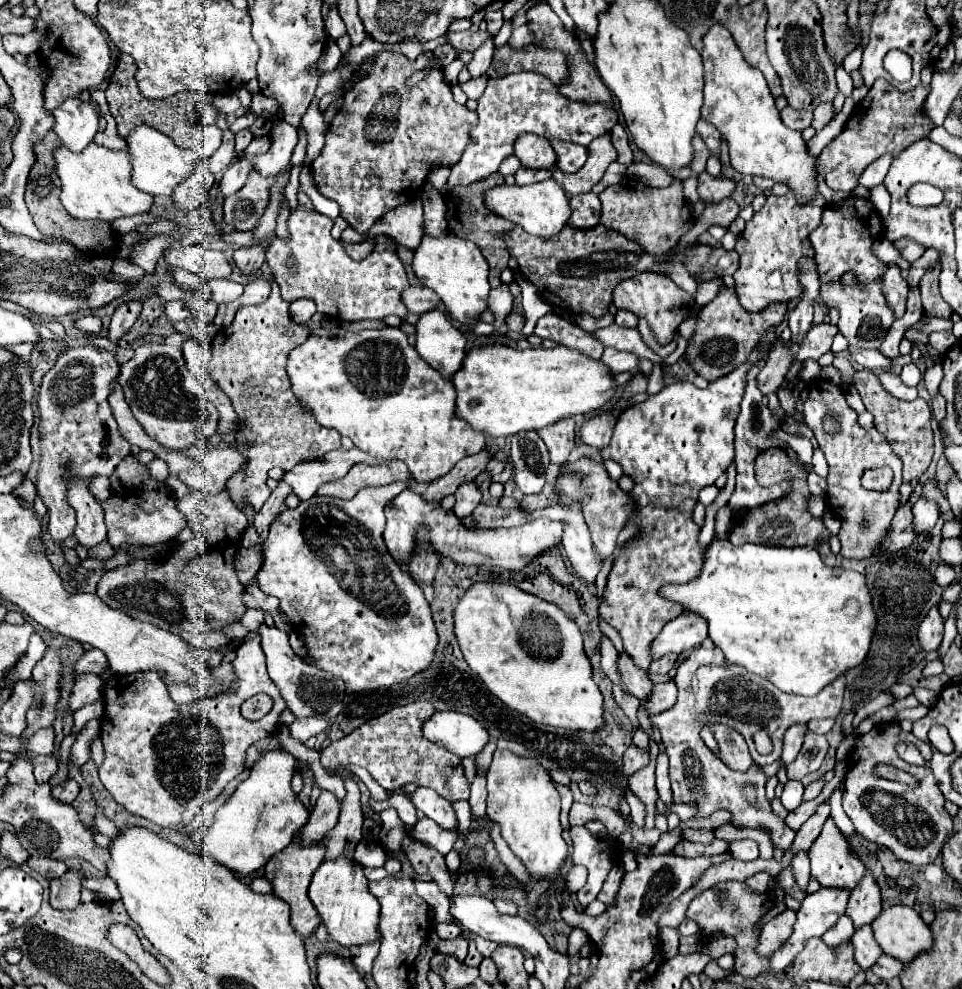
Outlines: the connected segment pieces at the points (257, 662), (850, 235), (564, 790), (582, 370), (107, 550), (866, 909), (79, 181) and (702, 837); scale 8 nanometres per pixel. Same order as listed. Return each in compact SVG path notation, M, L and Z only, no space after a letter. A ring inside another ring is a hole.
M259 635L251 641L243 641L237 647L237 657L231 665L237 677L235 687L211 699L201 699L189 705L177 705L171 699L161 675L155 671L121 675L117 681L113 677L105 683L105 715L101 719L101 739L105 747L105 759L99 767L99 777L105 789L127 811L143 819L149 819L161 827L177 831L185 829L195 819L195 815L201 813L201 805L215 801L225 789L225 785L245 769L247 749L259 739L277 733L279 717L287 709L287 703L279 695L279 689L275 687L271 677L267 675ZM257 693L267 693L273 699L273 709L259 721L247 721L241 715L241 703Z
M849 197L841 203L829 203L823 211L821 225L809 235L809 241L815 249L815 261L821 277L821 299L827 307L837 307L841 319L837 323L839 331L845 335L849 345L861 349L879 349L889 327L895 321L895 313L887 305L879 277L885 273L885 263L879 261L871 245L883 233L881 217L875 213L873 205L861 197ZM845 271L853 271L859 279L855 287L843 287L839 277Z
M557 783L557 791L561 798L561 812L560 812L560 822L563 829L570 829L569 824L569 811L571 808L571 803L573 803L573 793L567 785L559 785Z
M499 343L473 347L451 381L457 391L457 417L489 437L509 437L521 429L541 429L563 417L589 413L605 405L617 389L609 367L563 345L523 351Z
M105 539L105 543L91 547L91 549L89 549L89 557L91 557L91 559L109 559L109 557L113 557L113 547L111 547L111 543Z
M867 869L863 881L859 881L859 887L851 891L845 913L853 919L855 927L861 927L865 923L871 923L879 915L879 911L881 911L881 887L873 877L873 871Z
M93 141L83 151L73 153L61 143L55 149L55 171L61 179L61 203L75 219L113 221L125 215L147 213L153 203L151 195L131 183L131 157L127 149L111 151Z
M683 827L681 829L681 839L685 841L693 841L693 843L711 843L715 839L713 829L691 829L691 827Z

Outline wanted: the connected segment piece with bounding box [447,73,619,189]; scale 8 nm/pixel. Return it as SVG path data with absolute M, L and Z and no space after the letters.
M513 73L501 79L489 79L483 97L477 101L479 123L471 129L471 141L463 157L451 167L447 189L471 185L483 177L495 173L501 161L513 155L513 143L521 133L537 133L545 139L563 139L577 145L589 145L595 137L609 133L617 123L617 111L613 107L589 105L565 99L553 81L539 73Z

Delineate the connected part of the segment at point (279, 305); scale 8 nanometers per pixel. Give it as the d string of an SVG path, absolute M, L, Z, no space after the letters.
M275 283L271 287L273 291L265 303L241 307L231 327L217 333L207 365L211 377L233 401L243 423L237 433L237 451L249 459L243 475L233 475L227 481L227 489L237 507L241 507L243 501L249 501L255 511L259 511L269 497L269 487L265 485L269 469L281 467L283 471L289 471L301 461L319 461L325 453L341 447L339 433L325 429L311 419L289 387L285 371L287 355L307 341L311 329L307 323L295 323L291 319L289 303L281 299Z

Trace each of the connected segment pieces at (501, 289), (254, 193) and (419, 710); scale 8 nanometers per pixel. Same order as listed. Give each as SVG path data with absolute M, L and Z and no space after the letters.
M499 285L497 289L491 289L487 299L487 309L495 317L493 321L495 329L499 329L505 323L505 317L511 313L511 305L513 305L513 295L509 293L507 285Z
M251 171L249 181L231 197L225 199L225 223L237 231L253 229L269 203L271 179L261 179Z
M413 701L409 705L395 707L325 747L321 751L321 765L331 771L345 771L347 765L365 767L383 789L391 791L397 791L405 783L413 783L435 789L449 803L467 799L469 781L459 755L437 747L421 735L421 725L433 711L435 709L427 701Z

